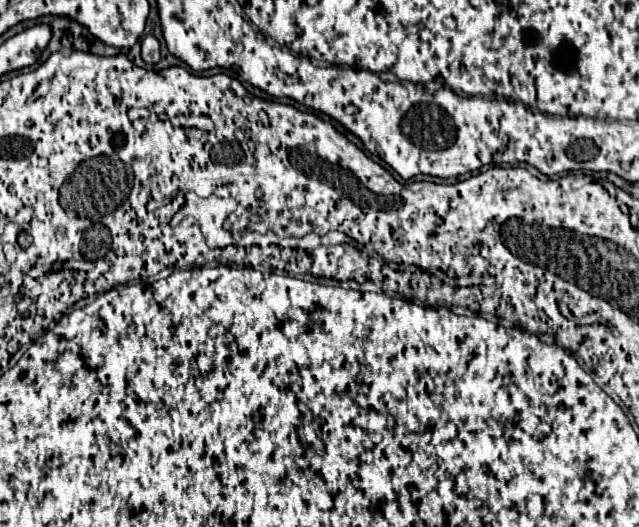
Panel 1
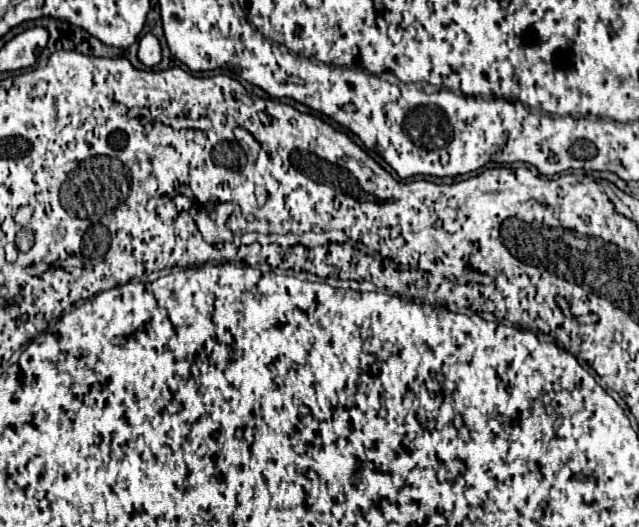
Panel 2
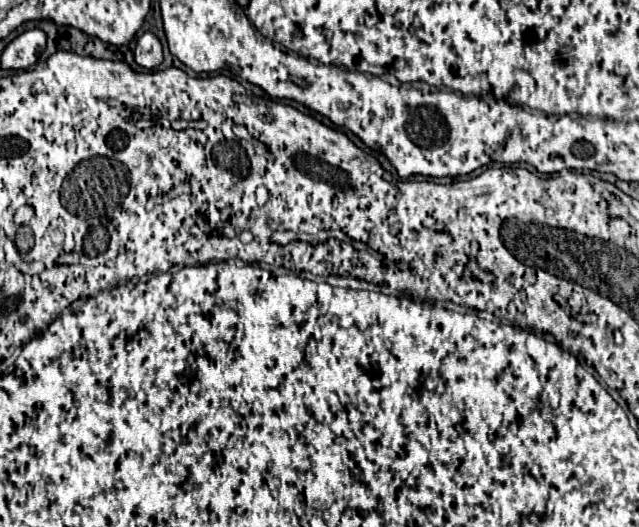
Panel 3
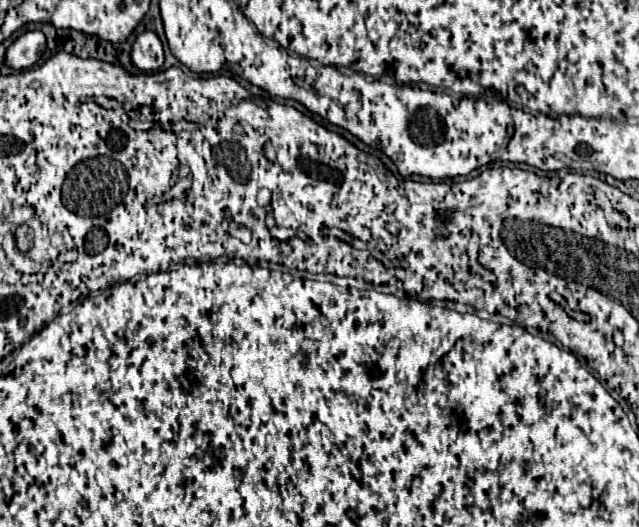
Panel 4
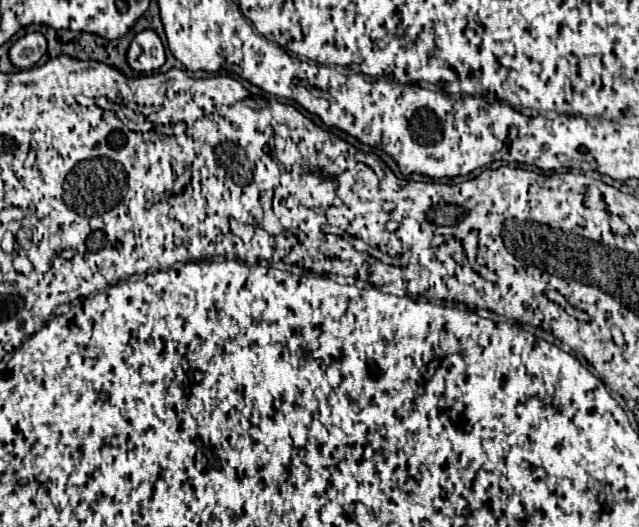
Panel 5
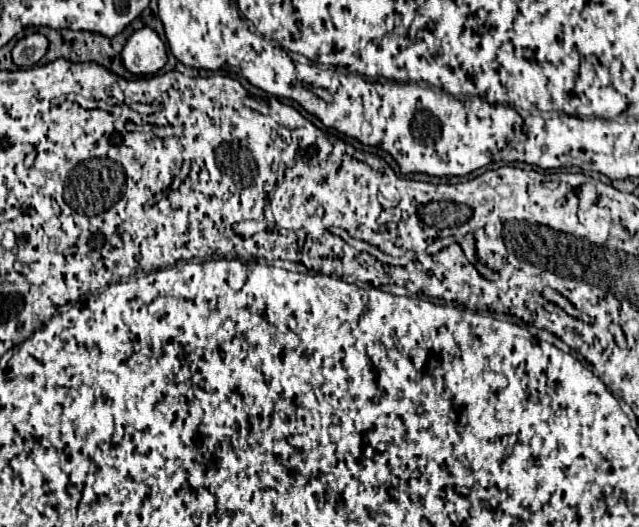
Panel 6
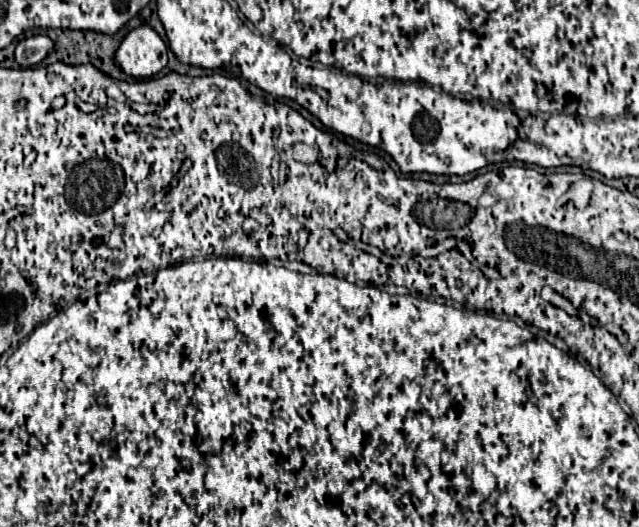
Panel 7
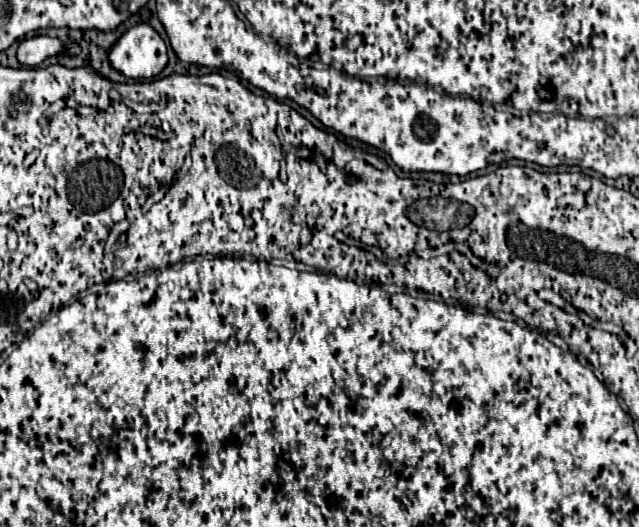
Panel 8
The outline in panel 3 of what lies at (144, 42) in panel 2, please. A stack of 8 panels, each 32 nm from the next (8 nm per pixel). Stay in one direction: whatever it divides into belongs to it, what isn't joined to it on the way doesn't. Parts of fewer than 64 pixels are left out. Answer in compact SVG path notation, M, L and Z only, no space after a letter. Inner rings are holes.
M144 32L136 40L136 50L134 50L134 60L138 66L146 70L154 70L162 64L162 44L152 32Z

